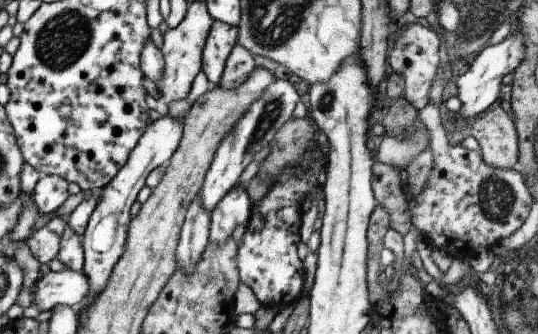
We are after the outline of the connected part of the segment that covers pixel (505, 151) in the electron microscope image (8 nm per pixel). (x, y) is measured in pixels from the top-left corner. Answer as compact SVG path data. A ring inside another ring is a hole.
M493 107L461 131L449 129L447 143L459 145L462 139L470 135L477 141L480 156L487 165L497 169L516 168L518 139L514 121L501 107Z

